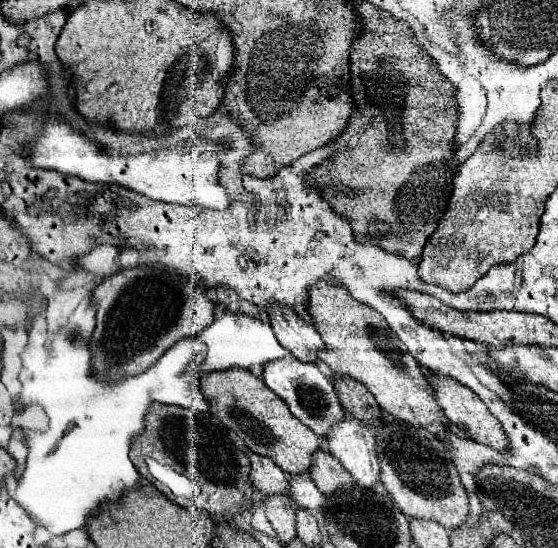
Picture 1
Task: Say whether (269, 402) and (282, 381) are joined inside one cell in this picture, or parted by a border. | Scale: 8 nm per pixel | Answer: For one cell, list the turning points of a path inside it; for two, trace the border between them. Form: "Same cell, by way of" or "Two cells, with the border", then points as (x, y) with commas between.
Two cells, with the border (261, 377), (264, 384), (288, 405), (290, 412), (308, 426), (316, 436), (322, 438)

